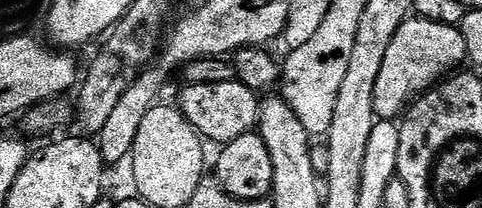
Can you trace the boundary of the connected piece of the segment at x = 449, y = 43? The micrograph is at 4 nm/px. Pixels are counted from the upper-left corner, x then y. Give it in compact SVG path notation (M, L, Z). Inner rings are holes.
M410 17L399 28L399 32L395 32L391 48L387 48L387 57L383 59L383 69L379 71L379 81L375 84L375 112L378 119L396 119L425 91L433 89L446 76L452 75L460 67L457 65L461 61L464 63L466 58L464 38L458 27Z

